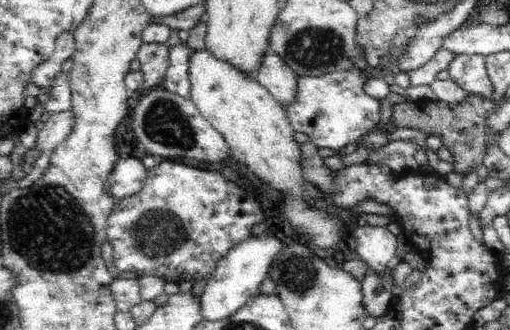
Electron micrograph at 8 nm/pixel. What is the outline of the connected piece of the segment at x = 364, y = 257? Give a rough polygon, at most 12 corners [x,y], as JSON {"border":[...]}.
{"border":[[383,226],[353,233],[359,259],[383,277],[398,236]]}

